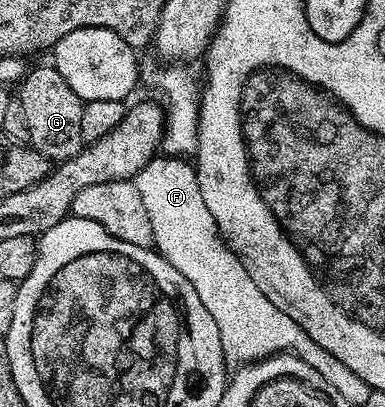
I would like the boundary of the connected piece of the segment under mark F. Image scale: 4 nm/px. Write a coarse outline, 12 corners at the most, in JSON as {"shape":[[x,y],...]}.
{"shape":[[186,157],[133,181],[154,249],[193,284],[238,368],[290,352],[340,385],[341,360],[253,284]]}

